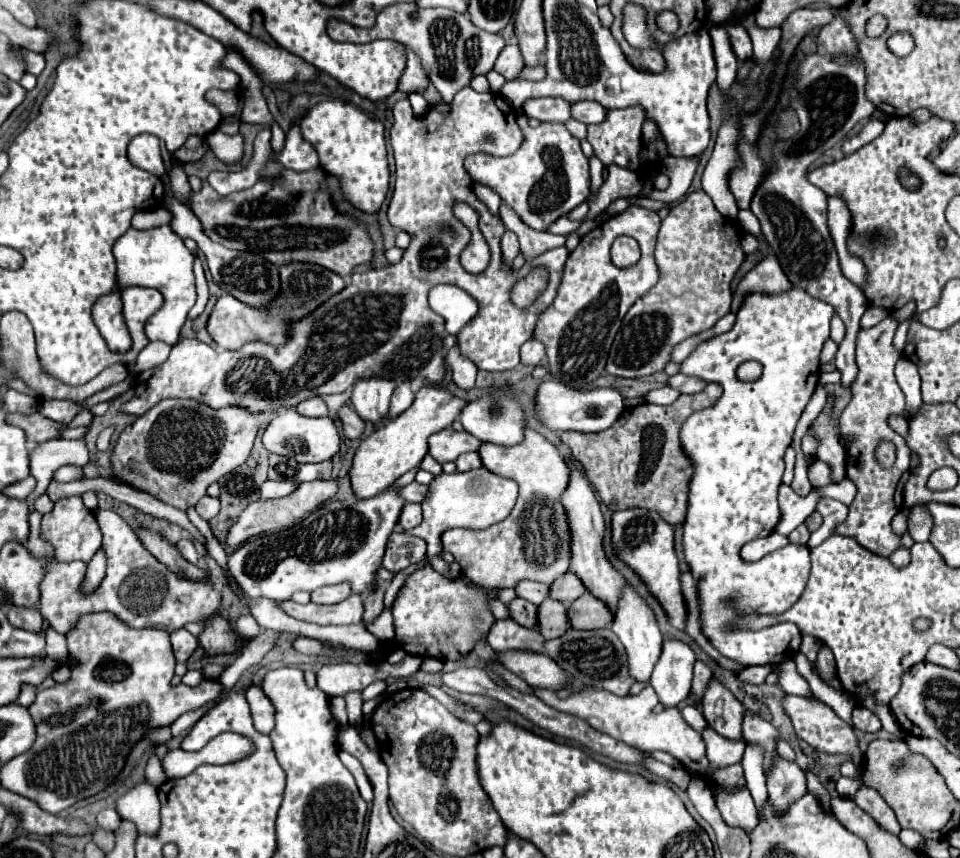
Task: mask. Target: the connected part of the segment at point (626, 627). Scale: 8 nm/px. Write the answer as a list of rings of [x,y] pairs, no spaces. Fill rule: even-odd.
[[[624,586],[624,592],[622,592],[622,598],[620,598],[620,608],[614,616],[614,622],[612,622],[612,630],[616,632],[616,636],[620,638],[620,642],[624,644],[626,648],[626,654],[628,654],[628,670],[630,670],[630,676],[636,680],[636,682],[648,682],[650,676],[652,676],[652,670],[656,666],[656,662],[660,660],[660,652],[662,652],[662,634],[656,626],[656,618],[652,614],[652,610],[646,606],[646,602],[628,586]]]

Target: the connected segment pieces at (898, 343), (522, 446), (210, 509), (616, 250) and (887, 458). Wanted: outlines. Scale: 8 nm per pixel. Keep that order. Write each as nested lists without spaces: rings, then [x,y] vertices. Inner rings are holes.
[[[906,320],[906,322],[900,322],[898,328],[896,328],[896,334],[894,334],[894,342],[892,342],[892,344],[894,344],[894,348],[896,348],[898,352],[900,352],[900,350],[904,348],[904,344],[906,344],[906,330],[908,330],[908,324],[910,324],[910,322]]]
[[[524,430],[524,440],[516,446],[500,446],[482,442],[478,450],[486,470],[512,478],[520,486],[518,508],[510,512],[502,522],[484,530],[452,528],[444,532],[442,544],[456,562],[462,566],[462,574],[468,576],[480,588],[514,588],[518,580],[536,580],[550,584],[556,576],[568,572],[568,524],[564,508],[560,504],[560,492],[568,484],[568,466],[558,448],[548,442],[536,430]],[[530,534],[546,534],[548,548],[526,548]]]
[[[204,496],[198,504],[196,504],[196,512],[204,518],[204,520],[212,520],[220,510],[220,502],[218,498],[212,498],[212,496]]]
[[[626,236],[614,240],[614,246],[612,246],[612,262],[614,262],[618,268],[636,264],[638,258],[640,258],[640,248],[638,248],[636,240],[626,238]]]
[[[882,440],[882,444],[876,448],[876,460],[882,468],[890,468],[896,459],[895,446],[888,440]]]

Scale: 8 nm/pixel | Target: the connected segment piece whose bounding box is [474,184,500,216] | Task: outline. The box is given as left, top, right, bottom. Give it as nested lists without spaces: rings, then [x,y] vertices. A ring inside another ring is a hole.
[[[476,184],[476,186],[474,186],[474,192],[476,192],[476,196],[490,208],[490,212],[498,216],[498,206],[500,206],[500,196],[498,196],[498,192],[488,190],[488,188],[484,188],[482,184]]]

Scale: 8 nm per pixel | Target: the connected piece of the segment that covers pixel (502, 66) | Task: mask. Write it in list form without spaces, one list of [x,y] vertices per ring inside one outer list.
[[[506,46],[494,64],[494,70],[500,72],[506,80],[514,80],[522,68],[524,68],[524,60],[518,46]]]

